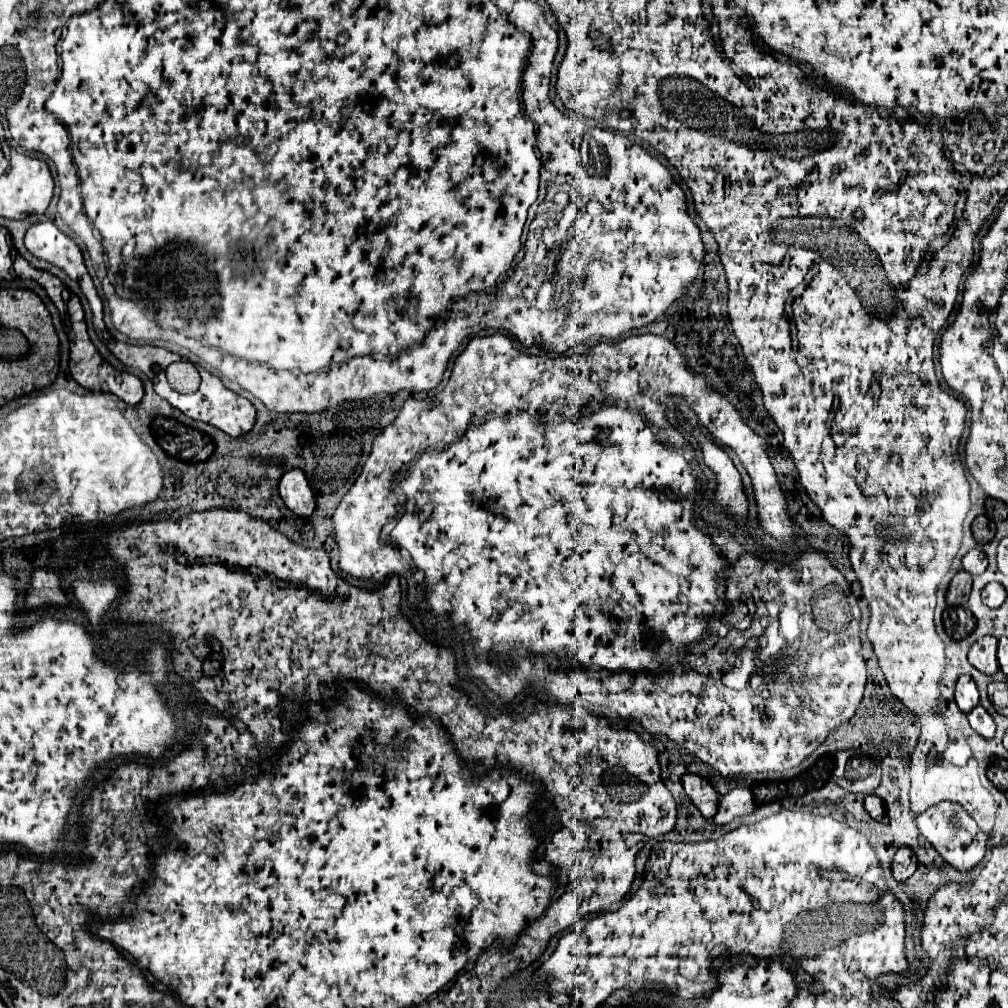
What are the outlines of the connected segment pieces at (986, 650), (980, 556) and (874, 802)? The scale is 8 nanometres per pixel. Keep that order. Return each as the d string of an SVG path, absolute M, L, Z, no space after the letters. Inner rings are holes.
M981 637L973 643L969 651L969 663L979 669L981 673L995 675L999 671L997 665L997 639L995 637Z
M973 549L963 557L963 569L971 575L981 575L987 569L987 557L983 551Z
M867 795L865 797L865 809L869 811L869 815L875 819L875 821L881 821L881 817L885 815L885 807L883 807L883 801L877 799L877 795Z

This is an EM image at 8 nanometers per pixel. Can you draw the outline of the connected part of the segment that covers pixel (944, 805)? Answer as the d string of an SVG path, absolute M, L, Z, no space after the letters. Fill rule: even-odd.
M941 801L929 807L925 813L917 817L917 827L921 835L939 851L939 855L959 873L971 871L985 857L989 835L981 831L979 825L973 821L973 817L969 817L969 813L965 813L965 809L961 809L961 805L957 803Z

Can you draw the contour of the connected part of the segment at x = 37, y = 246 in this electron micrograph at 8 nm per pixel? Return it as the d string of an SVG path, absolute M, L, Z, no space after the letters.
M51 221L29 227L25 235L25 247L37 259L53 263L73 279L79 279L83 291L95 291L95 285L83 263L81 249L69 235L59 231Z

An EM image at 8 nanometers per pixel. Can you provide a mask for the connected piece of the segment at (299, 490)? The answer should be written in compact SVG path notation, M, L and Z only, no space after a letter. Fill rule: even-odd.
M301 469L287 471L279 481L283 503L299 517L309 517L315 511L315 495Z

